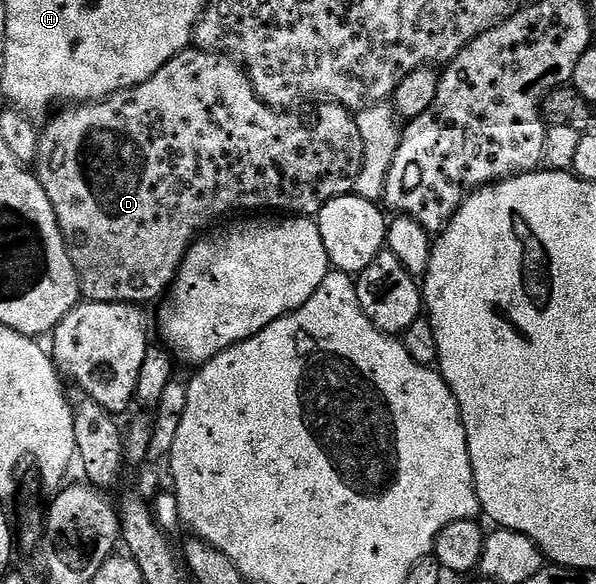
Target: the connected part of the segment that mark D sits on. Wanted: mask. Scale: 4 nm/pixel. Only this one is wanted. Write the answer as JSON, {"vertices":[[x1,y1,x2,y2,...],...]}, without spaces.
{"vertices":[[186,50,171,58,171,62,164,64,155,74,151,74,147,82,125,88,113,96,106,96,104,100,81,102,66,108,69,109,59,113,43,128,44,139,48,141,43,152,46,160,42,159,36,165,35,171,43,190,47,190,47,198,51,198,51,206,57,215,61,232,73,254,73,265,82,275,81,295,86,301,145,306,148,305,148,300,157,300,161,295,162,299,176,280,183,258,189,253,190,244,210,227,208,224,212,220,217,220,228,212,237,212,240,208,278,208,281,211,278,213,281,214,316,217,321,208,327,206,327,202,353,192,359,170,363,166,363,134,359,134,357,116,345,105,321,102,314,107,317,109,310,116,282,114,257,97,246,69,232,55,217,50]]}

